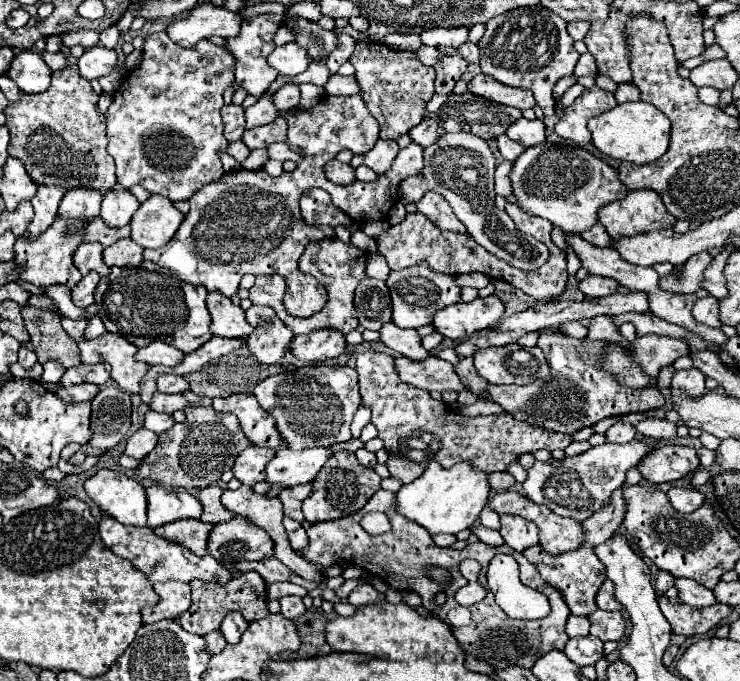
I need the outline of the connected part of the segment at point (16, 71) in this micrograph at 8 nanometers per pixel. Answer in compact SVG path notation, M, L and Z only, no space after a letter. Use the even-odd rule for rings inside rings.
M22 50L18 56L14 56L14 62L4 76L12 78L16 86L26 94L40 94L50 86L50 74L52 70L46 66L38 52Z

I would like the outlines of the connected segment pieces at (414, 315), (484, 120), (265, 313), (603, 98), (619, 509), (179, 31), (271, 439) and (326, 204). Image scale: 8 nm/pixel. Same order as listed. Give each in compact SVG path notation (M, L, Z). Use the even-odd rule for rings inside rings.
M420 264L418 268L406 268L400 272L390 272L386 286L390 290L392 298L392 324L400 328L420 328L424 324L430 324L434 312L438 312L444 306L460 302L460 288L452 276L442 276L436 272L430 272L426 264Z
M466 92L462 96L450 94L448 102L438 110L438 116L442 118L440 132L474 132L484 140L494 140L494 136L504 134L510 124L522 118L522 110L490 104L488 100L470 96L470 92Z
M250 306L246 310L246 322L254 326L254 332L246 338L250 352L260 364L276 364L290 346L294 338L292 332L282 324L272 308Z
M590 88L580 98L574 100L572 106L566 108L566 116L556 124L556 134L562 138L572 140L576 146L586 146L590 142L590 132L586 128L586 122L592 116L600 116L606 110L612 110L616 106L616 98L612 92Z
M618 490L614 492L614 500L610 508L602 508L602 512L596 512L590 520L582 522L582 530L584 530L582 546L598 546L610 540L618 532L624 520L624 512L626 512L626 502L622 498L622 490Z
M206 1L198 4L188 16L170 22L166 26L166 34L178 46L194 46L208 36L236 36L240 32L240 22L242 18L238 14Z
M234 394L228 398L214 398L212 408L216 412L232 412L238 416L240 428L244 436L254 446L266 446L272 450L286 448L286 440L282 440L276 430L276 420L260 408L254 394Z
M310 188L302 194L300 198L300 212L306 224L310 226L318 226L318 224L328 224L328 226L346 226L350 232L354 232L358 226L350 220L350 216L346 216L344 212L340 212L332 200L330 194L322 188Z

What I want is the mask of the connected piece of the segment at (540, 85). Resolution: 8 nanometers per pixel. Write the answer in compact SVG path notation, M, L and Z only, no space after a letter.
M542 6L516 8L492 18L486 24L486 34L478 42L478 48L482 54L482 72L506 86L530 90L546 116L556 112L556 102L552 98L554 84L574 72L576 60L580 56L574 50L574 40L566 30L566 22Z

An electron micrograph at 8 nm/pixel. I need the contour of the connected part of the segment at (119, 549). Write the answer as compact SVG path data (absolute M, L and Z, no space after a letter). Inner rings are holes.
M102 516L100 520L100 536L102 542L118 556L130 560L140 572L146 574L146 578L156 584L156 582L166 582L166 580L178 580L178 582L190 582L194 578L200 578L204 582L220 582L224 584L226 580L232 578L232 572L222 568L212 556L194 556L188 548L182 548L178 544L170 544L158 536L150 528L132 528L124 526L118 520L110 516Z

